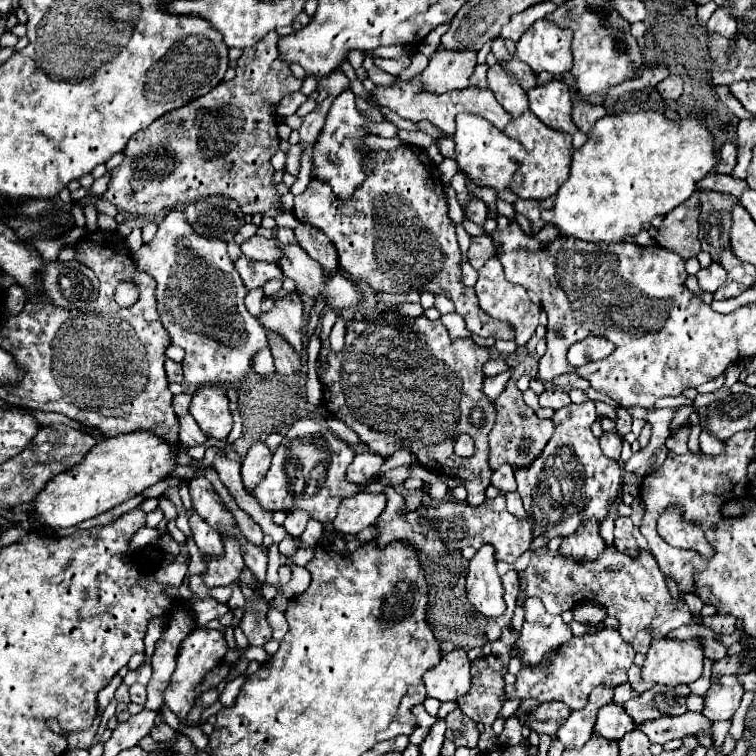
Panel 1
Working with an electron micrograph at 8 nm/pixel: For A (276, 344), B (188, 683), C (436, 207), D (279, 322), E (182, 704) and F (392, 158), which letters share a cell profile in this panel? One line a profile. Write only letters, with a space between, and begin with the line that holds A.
A
B E
C F
D

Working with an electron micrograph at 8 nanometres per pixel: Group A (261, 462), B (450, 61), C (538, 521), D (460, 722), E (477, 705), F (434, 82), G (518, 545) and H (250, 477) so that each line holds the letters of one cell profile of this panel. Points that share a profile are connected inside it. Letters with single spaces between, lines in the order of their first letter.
A H
B F
C
D
E
G

